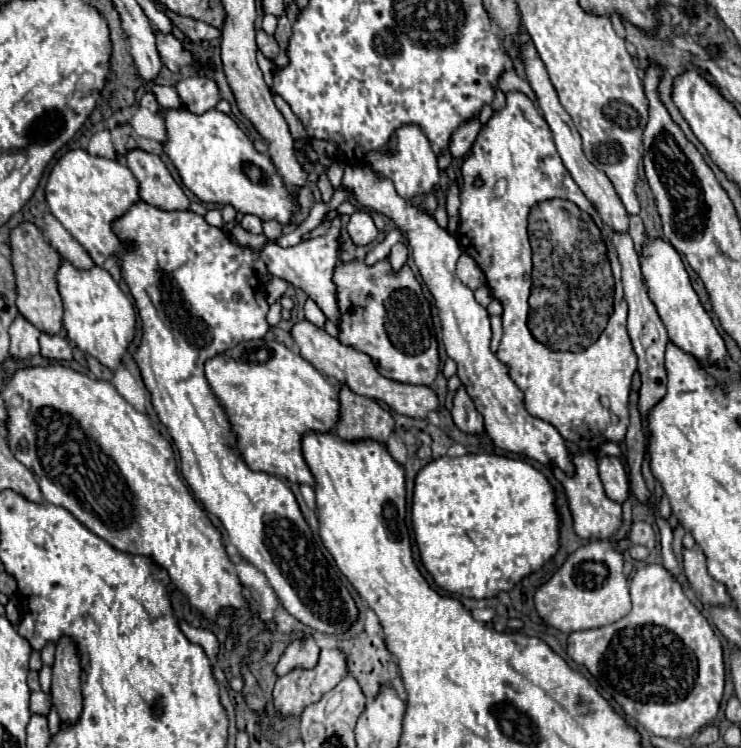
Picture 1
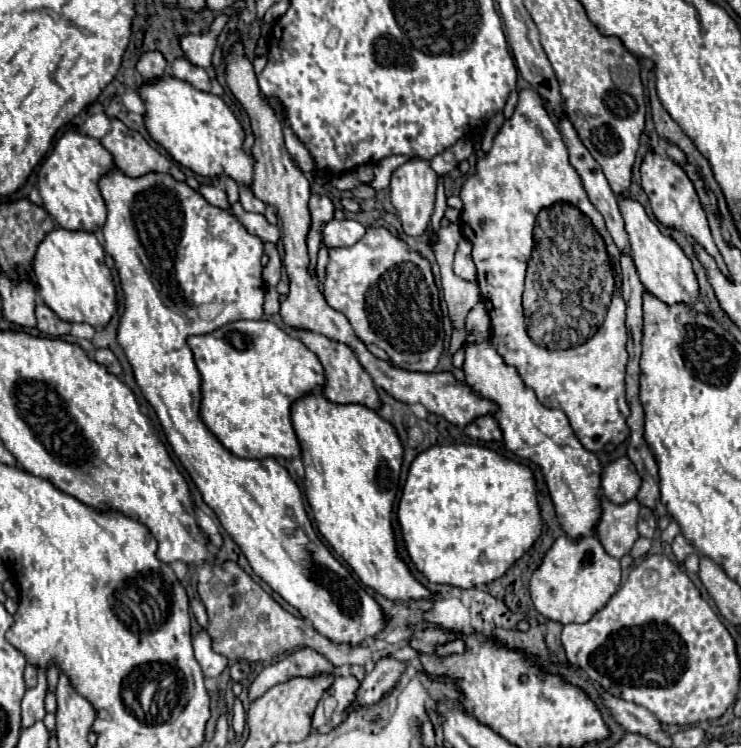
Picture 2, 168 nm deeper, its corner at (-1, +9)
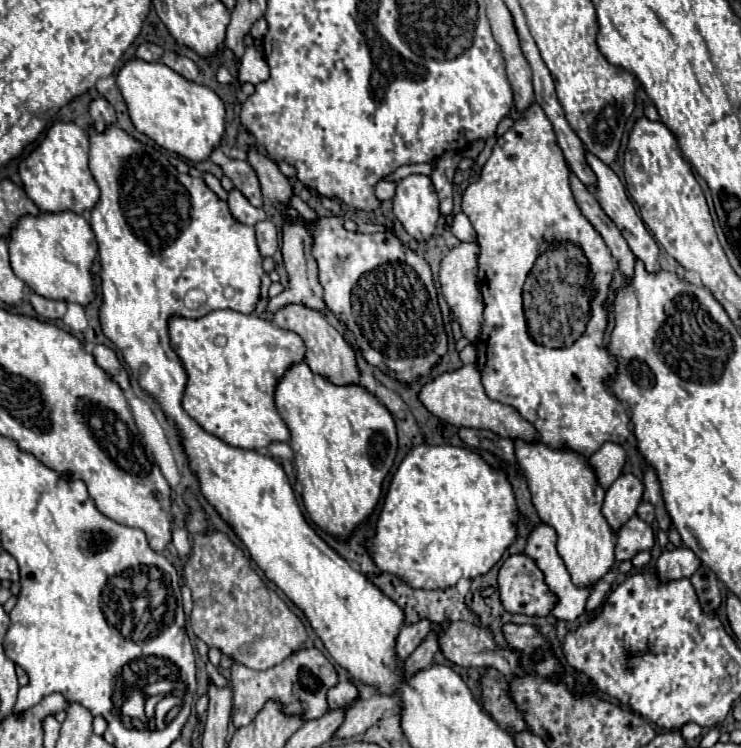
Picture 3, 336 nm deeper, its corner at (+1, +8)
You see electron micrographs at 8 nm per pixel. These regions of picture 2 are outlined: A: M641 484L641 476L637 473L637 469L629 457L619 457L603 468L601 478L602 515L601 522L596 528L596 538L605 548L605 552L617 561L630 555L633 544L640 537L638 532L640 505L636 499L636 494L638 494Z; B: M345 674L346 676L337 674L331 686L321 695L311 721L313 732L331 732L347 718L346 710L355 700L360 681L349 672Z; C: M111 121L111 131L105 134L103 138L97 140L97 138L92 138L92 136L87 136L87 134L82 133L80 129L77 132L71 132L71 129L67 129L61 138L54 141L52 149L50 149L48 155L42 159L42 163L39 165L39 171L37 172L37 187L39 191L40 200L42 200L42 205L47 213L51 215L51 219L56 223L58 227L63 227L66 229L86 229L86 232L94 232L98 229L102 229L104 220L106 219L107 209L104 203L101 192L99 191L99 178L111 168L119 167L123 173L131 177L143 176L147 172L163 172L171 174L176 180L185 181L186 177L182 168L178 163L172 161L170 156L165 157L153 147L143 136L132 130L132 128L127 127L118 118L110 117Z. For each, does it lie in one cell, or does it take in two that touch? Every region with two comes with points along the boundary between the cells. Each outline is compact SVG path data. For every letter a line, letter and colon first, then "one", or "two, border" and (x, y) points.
A: two, border (603, 498), (618, 504), (635, 499)
B: one
C: two, border (100, 140), (100, 143), (110, 154), (115, 165)

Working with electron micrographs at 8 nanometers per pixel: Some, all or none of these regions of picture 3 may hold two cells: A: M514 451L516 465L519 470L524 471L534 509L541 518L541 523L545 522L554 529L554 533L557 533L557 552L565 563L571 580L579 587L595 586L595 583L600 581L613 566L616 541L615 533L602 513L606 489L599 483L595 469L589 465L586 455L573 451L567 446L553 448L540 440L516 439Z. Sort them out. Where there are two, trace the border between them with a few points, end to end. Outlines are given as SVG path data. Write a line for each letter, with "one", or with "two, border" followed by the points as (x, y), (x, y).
A: one

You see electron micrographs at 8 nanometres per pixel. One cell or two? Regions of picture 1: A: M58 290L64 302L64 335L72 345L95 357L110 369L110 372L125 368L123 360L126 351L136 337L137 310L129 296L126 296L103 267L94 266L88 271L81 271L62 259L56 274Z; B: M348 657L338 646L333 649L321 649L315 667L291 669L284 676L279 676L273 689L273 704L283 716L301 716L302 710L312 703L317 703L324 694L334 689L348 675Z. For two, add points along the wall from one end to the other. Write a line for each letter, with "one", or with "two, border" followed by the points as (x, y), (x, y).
A: one
B: one

